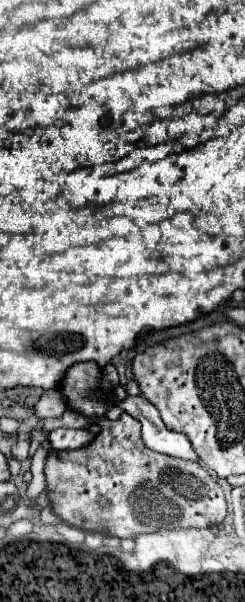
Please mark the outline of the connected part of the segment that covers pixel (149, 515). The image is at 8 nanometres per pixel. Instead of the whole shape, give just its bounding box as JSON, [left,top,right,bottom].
[45,361,227,539]

